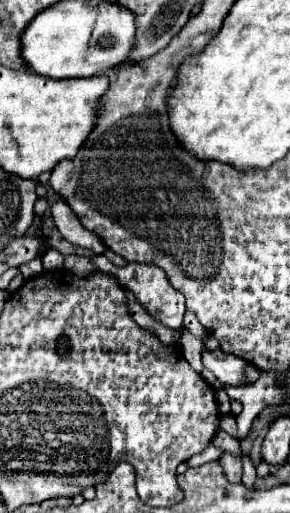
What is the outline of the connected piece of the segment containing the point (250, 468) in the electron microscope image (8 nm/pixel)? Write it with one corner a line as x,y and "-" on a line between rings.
243,456
243,486
249,488
249,490
255,490
255,480
257,480
257,474
255,474
255,466
251,464
249,456

